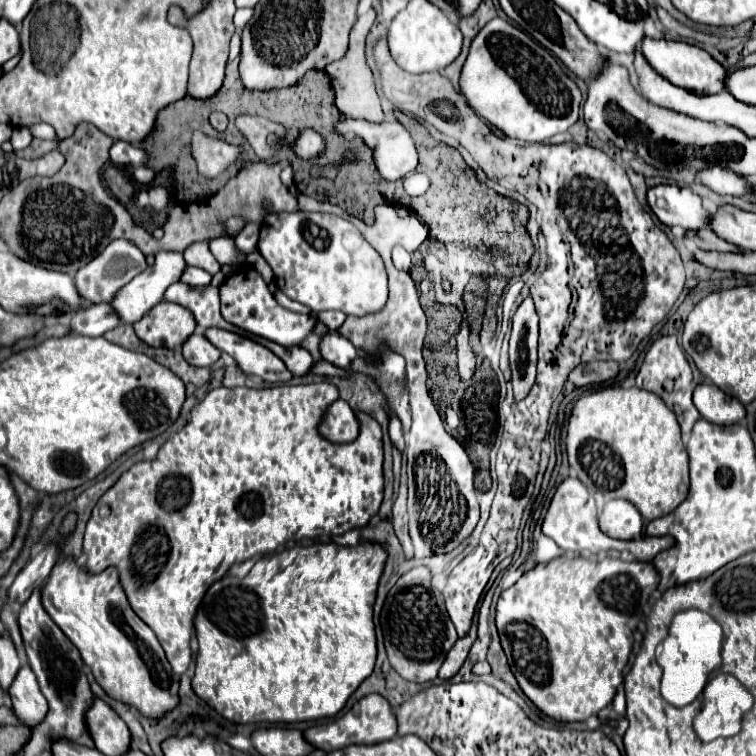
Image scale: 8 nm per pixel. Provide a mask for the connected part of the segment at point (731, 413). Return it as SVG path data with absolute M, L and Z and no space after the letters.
M709 382L701 384L695 390L693 402L695 402L699 414L713 424L729 426L729 424L737 424L745 418L745 406Z

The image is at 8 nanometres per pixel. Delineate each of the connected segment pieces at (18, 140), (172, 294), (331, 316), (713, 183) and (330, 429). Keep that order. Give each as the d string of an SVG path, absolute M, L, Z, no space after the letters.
M23 126L23 128L13 128L13 136L9 142L13 144L13 150L23 150L31 144L31 140L33 140L31 130L27 126Z
M183 282L171 284L165 292L165 300L181 304L187 310L191 310L201 328L217 326L223 330L239 332L235 326L225 322L223 316L219 314L219 290L211 284L209 286L197 286L197 288L183 284Z
M327 310L327 312L319 312L317 314L317 318L331 330L331 332L335 332L335 330L339 330L339 326L345 322L345 314L343 312L335 312L335 310Z
M713 166L711 170L701 172L701 180L717 194L729 194L729 196L743 196L753 194L751 184L739 178L737 174L731 174L729 170L723 170L721 166Z
M339 398L329 406L319 432L323 432L325 438L333 442L353 442L359 436L359 420L353 408Z

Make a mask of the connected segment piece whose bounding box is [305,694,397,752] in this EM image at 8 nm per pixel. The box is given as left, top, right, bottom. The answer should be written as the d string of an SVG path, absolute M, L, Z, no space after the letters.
M369 694L361 698L351 710L347 710L341 718L325 724L317 724L305 730L307 742L311 742L315 748L321 748L325 752L345 748L349 744L377 744L383 740L391 740L397 734L397 718L389 702L381 694Z

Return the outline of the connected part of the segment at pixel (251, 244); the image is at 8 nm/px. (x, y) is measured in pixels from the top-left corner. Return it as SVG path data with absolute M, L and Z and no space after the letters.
M249 224L241 230L241 234L235 238L235 244L241 252L251 254L257 250L257 240L259 240L259 224Z

